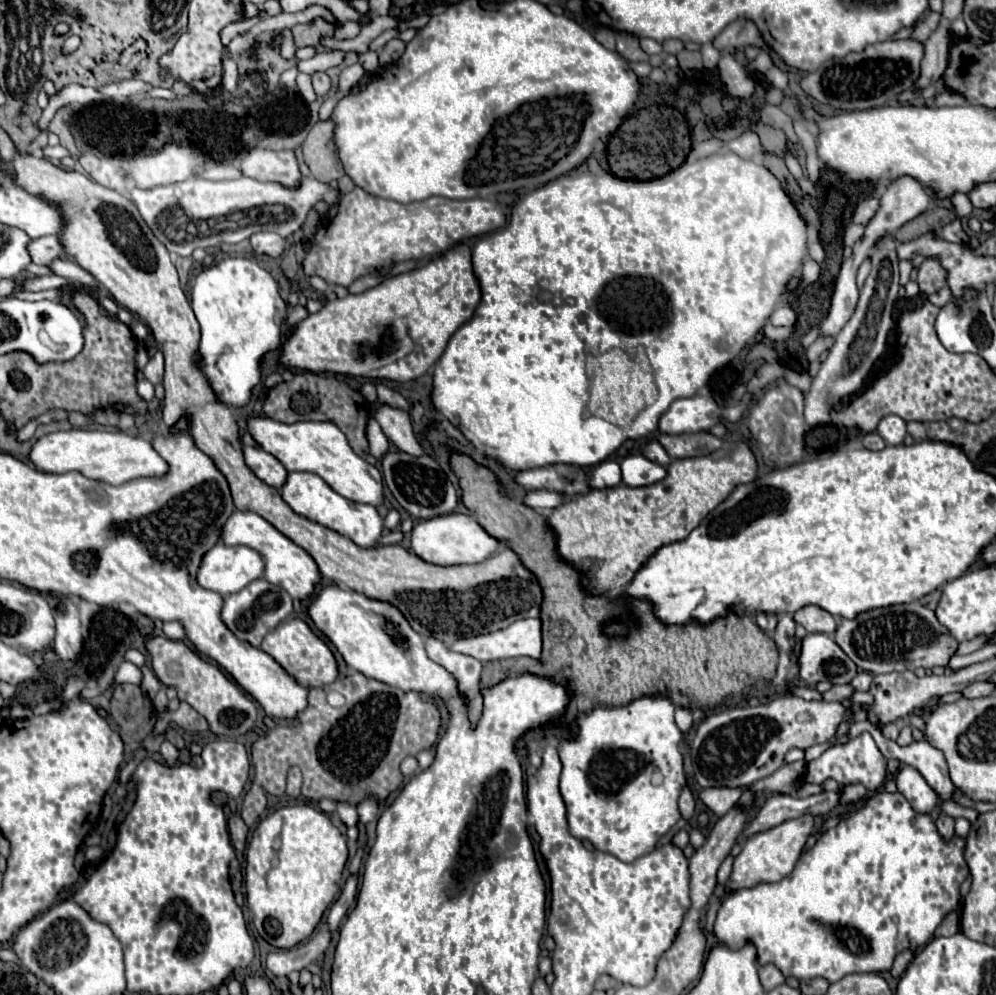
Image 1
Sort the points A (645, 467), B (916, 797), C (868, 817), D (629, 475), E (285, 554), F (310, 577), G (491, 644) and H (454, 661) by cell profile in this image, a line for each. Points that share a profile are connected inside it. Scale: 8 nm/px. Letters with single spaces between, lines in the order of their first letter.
A D
B
C
E F
G
H

